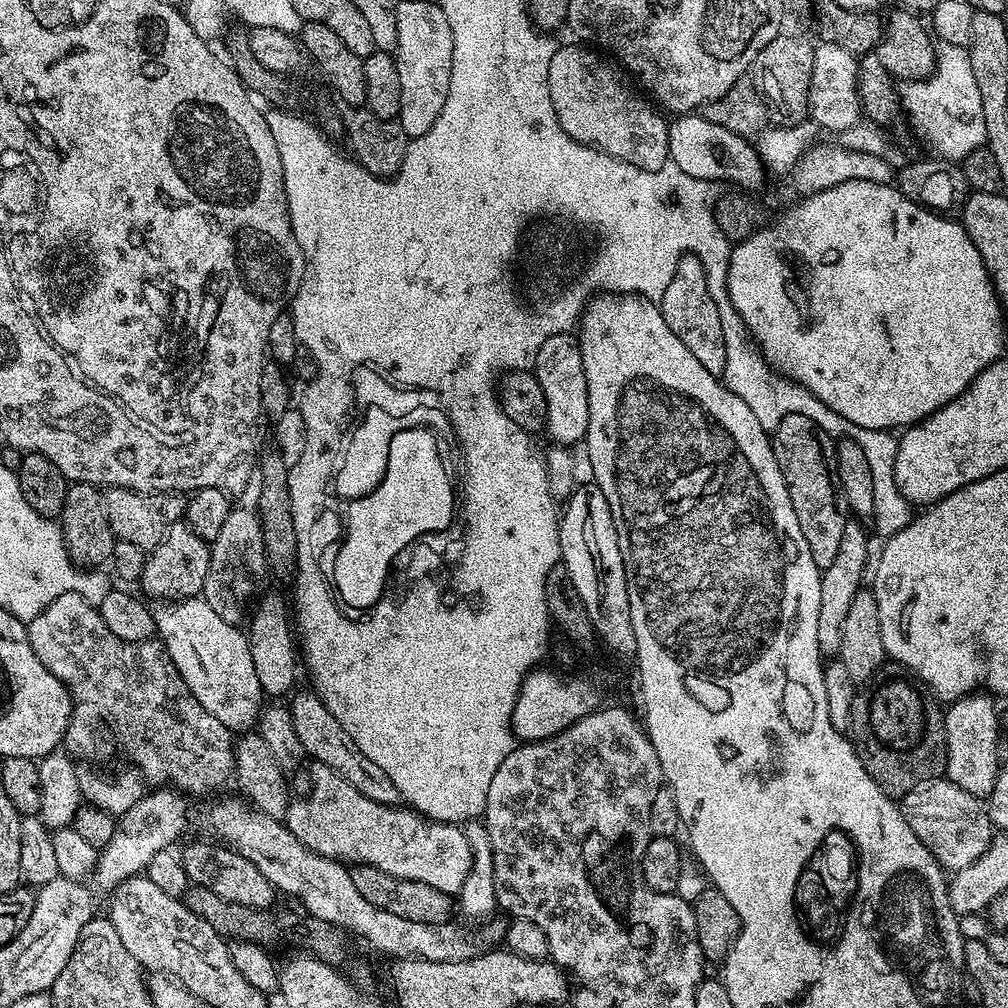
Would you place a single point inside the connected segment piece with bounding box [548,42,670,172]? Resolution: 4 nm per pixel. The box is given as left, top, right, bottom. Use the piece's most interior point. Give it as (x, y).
(593, 106)

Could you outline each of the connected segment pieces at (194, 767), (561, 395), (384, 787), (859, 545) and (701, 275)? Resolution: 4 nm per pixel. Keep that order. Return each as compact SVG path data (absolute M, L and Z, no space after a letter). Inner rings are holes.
M77 592L58 594L42 614L27 621L26 627L38 662L61 680L72 695L72 713L63 742L69 756L80 762L125 756L137 764L133 765L149 785L171 786L193 797L207 792L219 793L224 790L219 788L233 783L236 774L234 734L190 694L186 682L182 682L182 674L178 674L159 639L144 640L141 644L122 642L122 638L110 634L106 622L102 622L99 607L86 602Z
M559 332L554 338L546 338L546 342L542 342L542 350L538 350L536 355L534 373L546 398L547 434L552 435L551 439L557 444L575 446L581 443L588 435L590 406L579 339L566 332Z
M297 691L291 697L292 704L290 703L294 731L302 742L305 757L334 770L334 774L338 774L338 778L350 782L350 786L354 786L354 790L358 790L358 794L366 794L366 798L379 804L399 805L402 800L400 791L398 786L394 786L394 782L390 782L390 778L386 778L386 770L381 770L376 763L370 762L370 758L366 758L366 754L362 754L362 750L358 750L358 746L354 746L354 738L350 738L350 734L346 734L346 730L342 730L338 718L334 718L334 714L330 714L330 710L326 710L326 706L315 691L307 691Z
M849 518L846 530L842 530L842 543L838 554L828 568L823 569L820 578L822 602L818 606L818 646L825 657L832 658L839 653L842 646L842 626L846 622L846 613L850 611L850 602L854 594L862 591L860 584L864 580L864 567L868 564L868 536L859 519Z
M691 254L682 256L672 271L670 286L666 286L666 294L658 301L662 318L666 318L666 326L678 334L682 346L710 370L710 374L723 377L726 370L726 338L722 338L722 318L718 318L718 306L710 294L710 286L706 282L706 274L702 262Z

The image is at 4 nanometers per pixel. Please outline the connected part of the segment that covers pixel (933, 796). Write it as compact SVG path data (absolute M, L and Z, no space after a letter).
M940 777L908 791L900 800L901 812L910 830L932 854L945 871L964 869L988 851L994 839L994 825L981 799L967 794L960 786Z

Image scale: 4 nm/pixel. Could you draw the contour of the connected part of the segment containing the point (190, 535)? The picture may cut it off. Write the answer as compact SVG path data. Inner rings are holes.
M181 522L170 526L164 541L147 553L147 557L148 561L138 581L139 587L144 587L145 597L153 596L156 602L175 602L190 600L203 593L206 570L210 566L210 544L198 538L198 534L194 534L187 524Z

